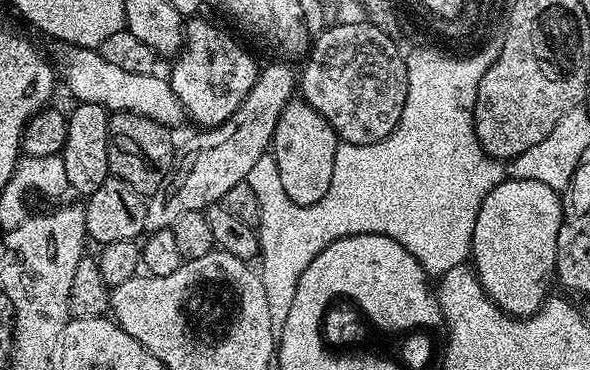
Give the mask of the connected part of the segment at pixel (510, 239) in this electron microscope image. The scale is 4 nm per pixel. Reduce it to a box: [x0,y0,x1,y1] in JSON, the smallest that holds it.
[470,177,562,318]

